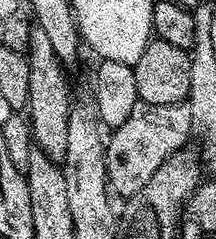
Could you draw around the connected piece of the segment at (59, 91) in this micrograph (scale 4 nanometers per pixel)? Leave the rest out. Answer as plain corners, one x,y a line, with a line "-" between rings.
37,26
33,27
28,39
26,55
30,66
26,115
32,126
32,138
35,147
43,150
50,159
60,162
66,154
67,129
70,127
70,110
74,103
74,95
64,77
66,68
56,59
54,46
50,46
47,34

